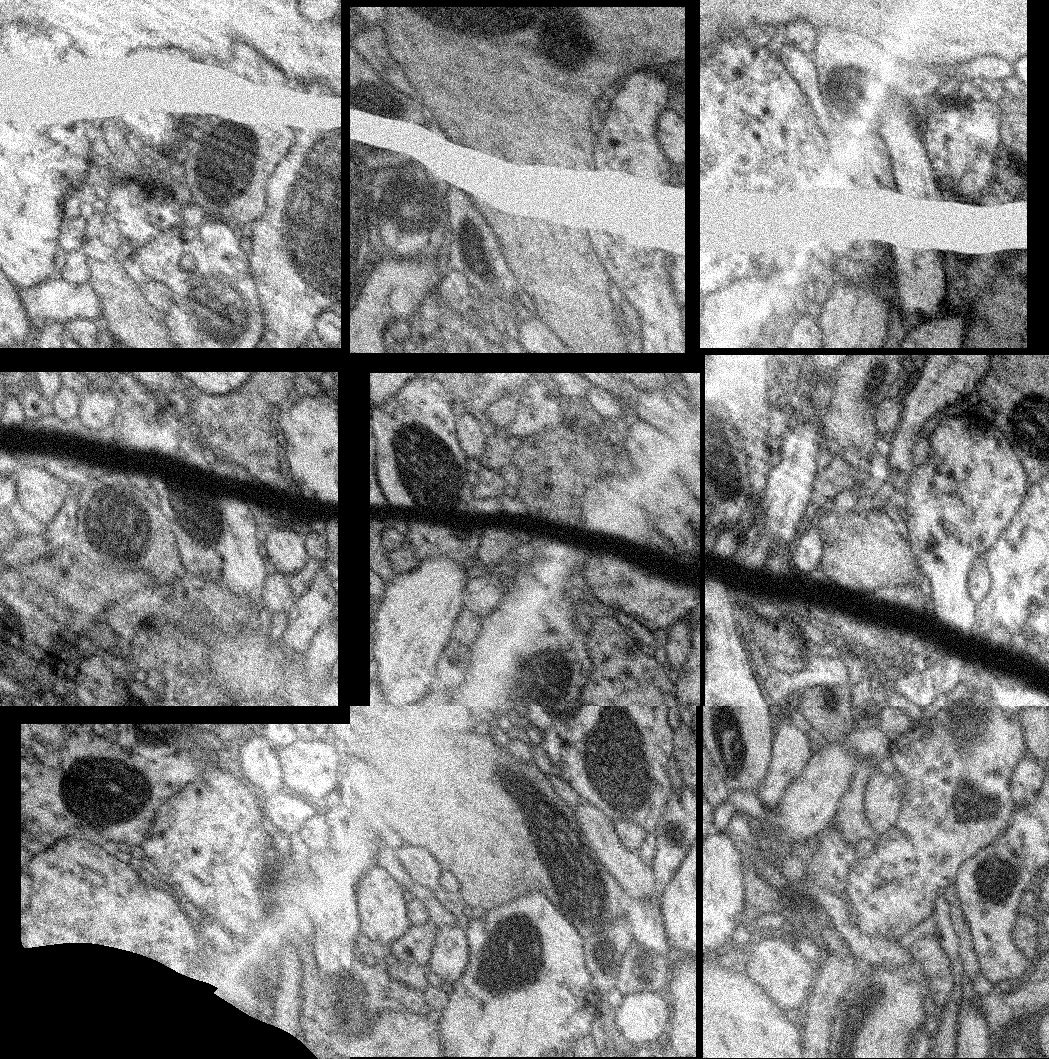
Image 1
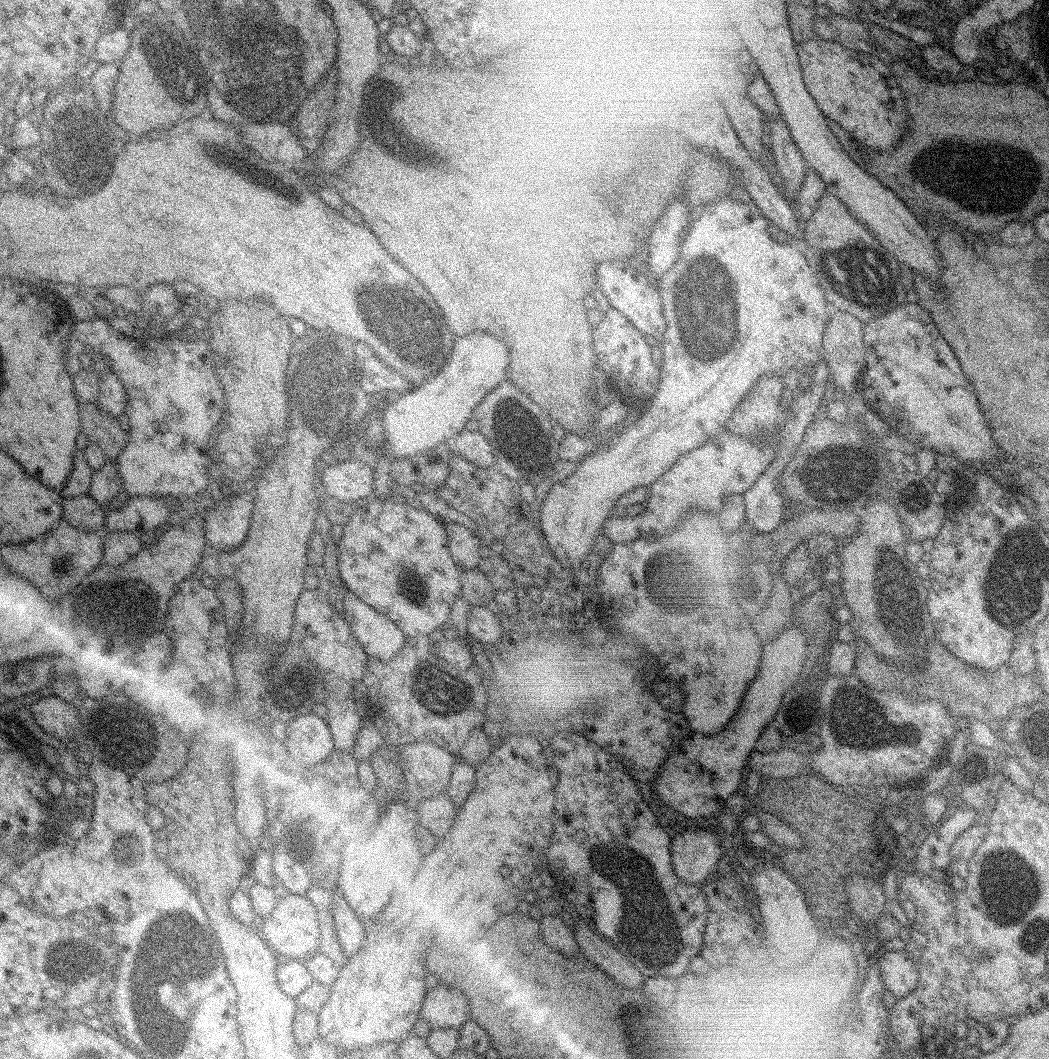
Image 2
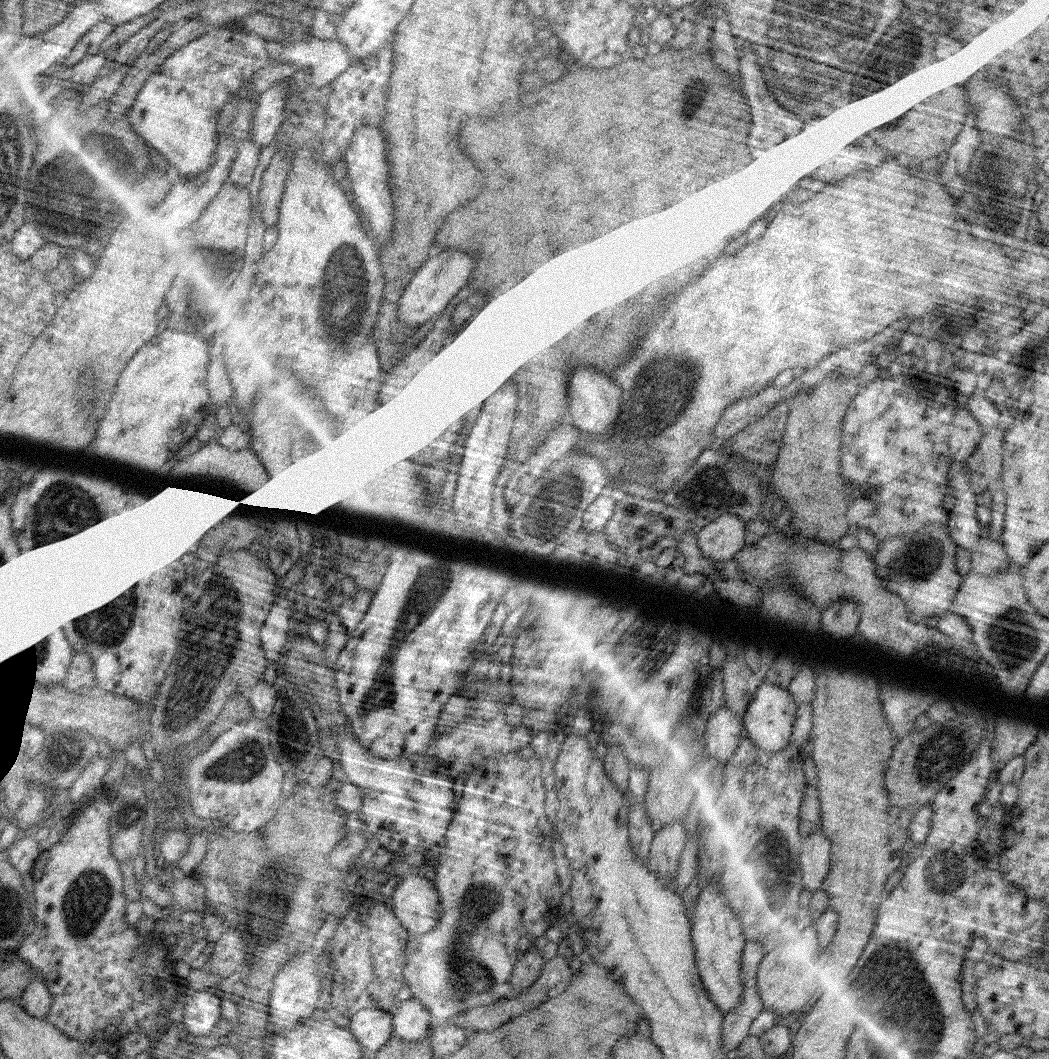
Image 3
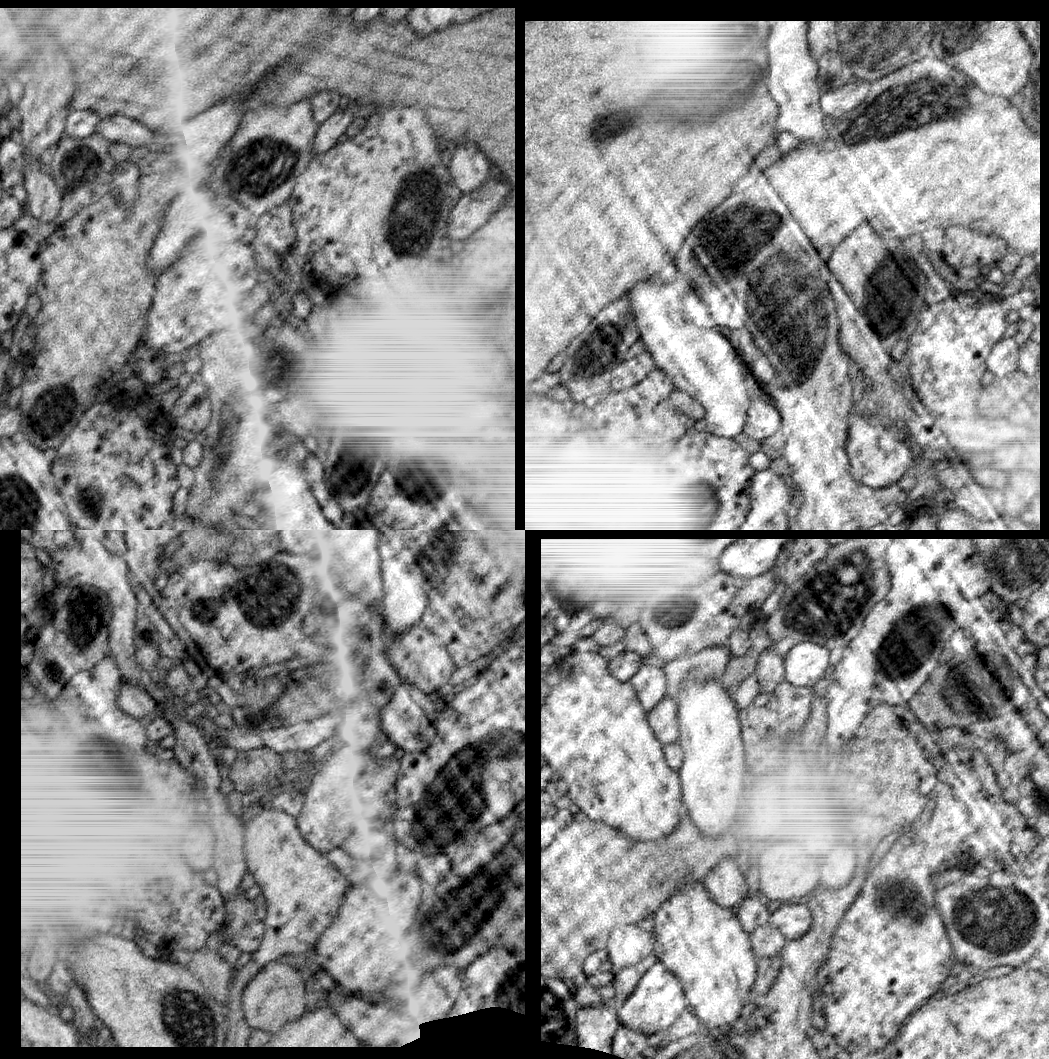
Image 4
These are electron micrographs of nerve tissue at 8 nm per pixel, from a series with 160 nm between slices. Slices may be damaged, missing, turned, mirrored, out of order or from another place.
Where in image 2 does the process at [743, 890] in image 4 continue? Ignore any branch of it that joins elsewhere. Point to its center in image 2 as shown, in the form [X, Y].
[350, 933]

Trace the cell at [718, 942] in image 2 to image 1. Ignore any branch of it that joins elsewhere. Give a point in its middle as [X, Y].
[691, 768]

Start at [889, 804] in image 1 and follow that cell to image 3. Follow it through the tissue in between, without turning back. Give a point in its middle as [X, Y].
[202, 1012]

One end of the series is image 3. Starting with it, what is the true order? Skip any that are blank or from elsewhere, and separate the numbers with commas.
3, 2, 4, 1

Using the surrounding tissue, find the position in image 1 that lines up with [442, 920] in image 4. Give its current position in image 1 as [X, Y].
[607, 902]

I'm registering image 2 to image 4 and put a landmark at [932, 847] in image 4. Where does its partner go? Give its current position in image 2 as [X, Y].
[149, 893]

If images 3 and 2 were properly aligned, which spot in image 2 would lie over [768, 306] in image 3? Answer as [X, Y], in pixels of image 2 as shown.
[312, 265]

